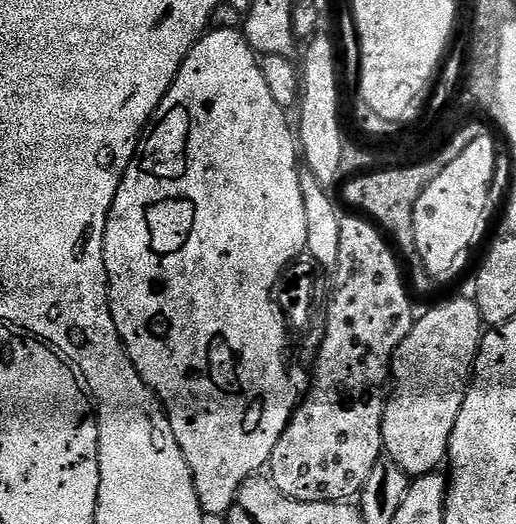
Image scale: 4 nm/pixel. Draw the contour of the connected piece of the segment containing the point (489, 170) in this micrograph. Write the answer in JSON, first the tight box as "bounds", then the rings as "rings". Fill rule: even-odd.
{"bounds":[414,133,496,284],"rings":[[[486,133],[482,137],[478,137],[478,141],[474,141],[466,148],[455,161],[450,161],[450,165],[446,165],[446,169],[442,169],[434,177],[434,181],[430,181],[430,185],[426,185],[426,189],[422,193],[422,197],[418,197],[418,205],[414,209],[414,241],[416,242],[416,254],[418,256],[419,266],[426,269],[426,273],[437,284],[448,283],[451,279],[456,279],[468,267],[467,255],[479,245],[484,239],[484,234],[488,231],[488,190],[492,187],[492,178],[496,175],[496,143],[491,139],[491,134]]]}

